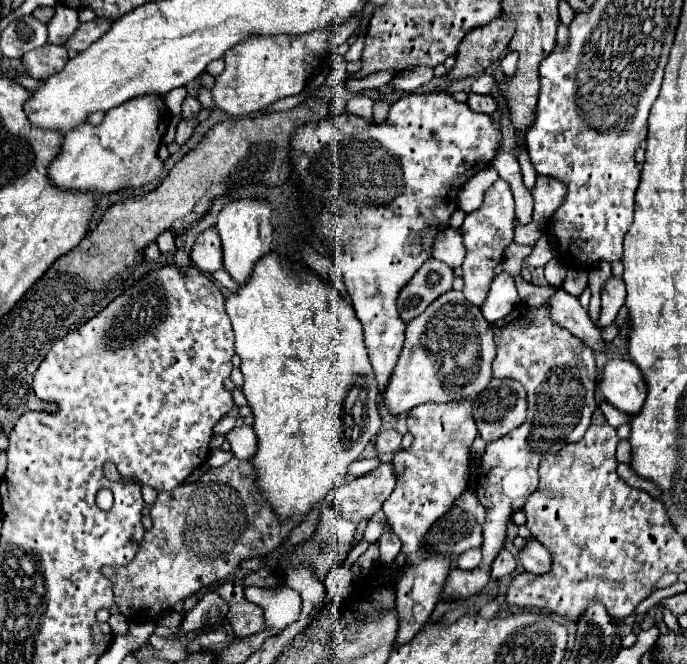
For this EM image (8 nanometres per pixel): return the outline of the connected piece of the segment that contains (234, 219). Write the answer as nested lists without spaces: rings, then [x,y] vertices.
[[[239,198],[223,204],[217,220],[217,230],[223,242],[223,266],[237,280],[247,282],[251,270],[273,248],[273,206],[265,198]]]

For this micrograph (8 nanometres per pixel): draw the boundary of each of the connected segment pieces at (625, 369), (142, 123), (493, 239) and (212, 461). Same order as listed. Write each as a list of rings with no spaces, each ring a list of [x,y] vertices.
[[[625,358],[607,360],[601,374],[599,390],[611,406],[625,414],[639,412],[647,396],[643,374],[631,360]]]
[[[139,96],[137,100],[129,100],[127,104],[121,104],[119,108],[113,108],[105,114],[105,120],[99,126],[91,126],[89,122],[79,126],[77,130],[69,132],[63,138],[59,154],[51,160],[47,168],[47,176],[51,184],[59,190],[69,192],[91,192],[95,196],[105,196],[109,192],[117,190],[139,190],[147,184],[151,184],[155,178],[159,178],[163,170],[163,160],[157,156],[157,150],[161,146],[161,138],[171,122],[171,112],[163,104],[159,96]]]
[[[497,180],[493,186],[485,190],[483,204],[465,216],[463,226],[461,226],[461,238],[467,248],[465,260],[463,260],[463,294],[467,300],[475,306],[481,306],[483,300],[487,298],[491,280],[493,280],[493,268],[503,260],[505,248],[513,242],[513,222],[515,222],[515,212],[513,212],[513,196],[511,188],[507,182]]]
[[[216,449],[212,451],[209,456],[207,464],[211,468],[218,468],[226,464],[229,461],[229,458],[233,458],[233,454],[229,454],[229,452],[221,452],[220,449]]]

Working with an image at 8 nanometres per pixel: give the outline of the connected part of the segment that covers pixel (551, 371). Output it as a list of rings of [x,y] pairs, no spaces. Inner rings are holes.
[[[547,302],[535,310],[519,304],[509,316],[493,324],[497,356],[493,362],[495,378],[513,378],[527,390],[527,420],[507,436],[487,444],[481,456],[477,498],[487,508],[483,526],[483,562],[479,568],[461,572],[453,568],[445,580],[441,600],[465,600],[479,594],[489,584],[493,558],[503,548],[505,526],[515,510],[521,510],[527,496],[537,490],[537,468],[543,456],[559,452],[563,444],[583,438],[591,426],[595,404],[595,366],[585,366],[585,350],[577,350],[577,338],[549,320]]]

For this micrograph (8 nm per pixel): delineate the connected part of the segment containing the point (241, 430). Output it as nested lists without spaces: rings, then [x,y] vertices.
[[[237,426],[229,434],[225,434],[225,440],[231,444],[231,450],[237,458],[247,460],[251,454],[255,454],[257,448],[257,436],[251,426]]]

